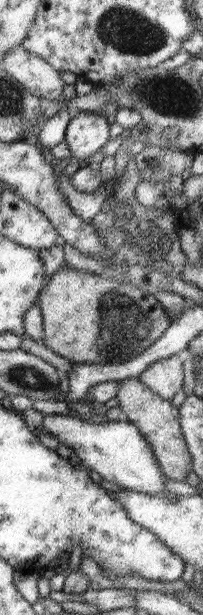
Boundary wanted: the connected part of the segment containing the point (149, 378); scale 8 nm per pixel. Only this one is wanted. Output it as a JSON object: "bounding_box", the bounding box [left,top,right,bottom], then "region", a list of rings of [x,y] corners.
{"bounding_box":[137,354,184,400],"region":[[[179,354],[157,360],[140,373],[137,379],[157,392],[164,400],[171,400],[184,384],[183,361]]]}

